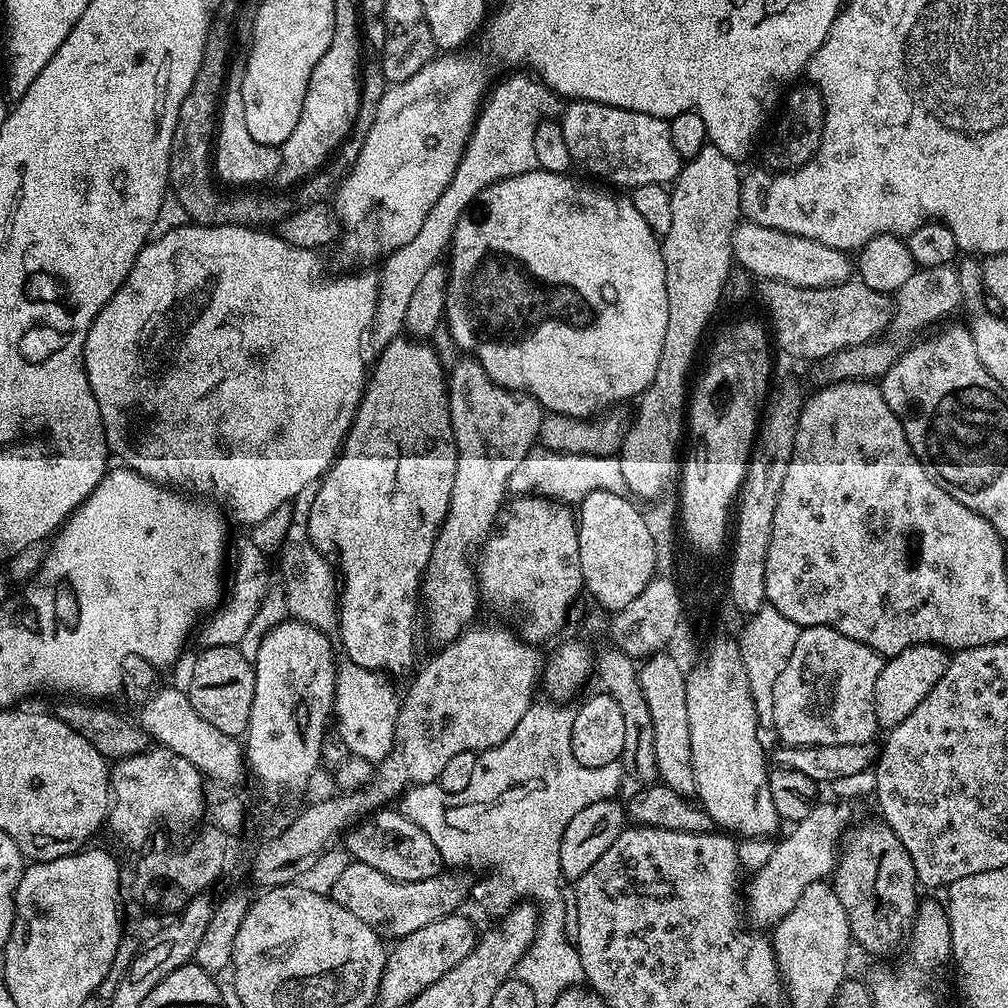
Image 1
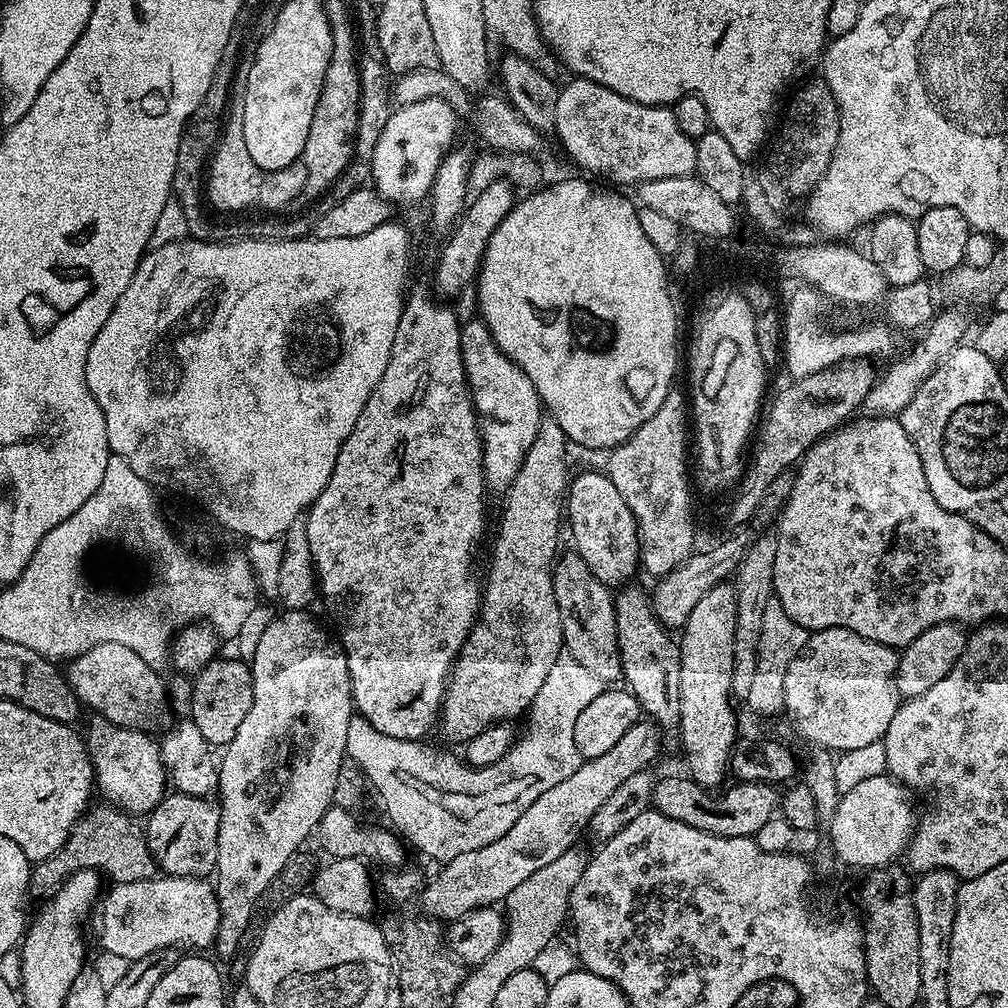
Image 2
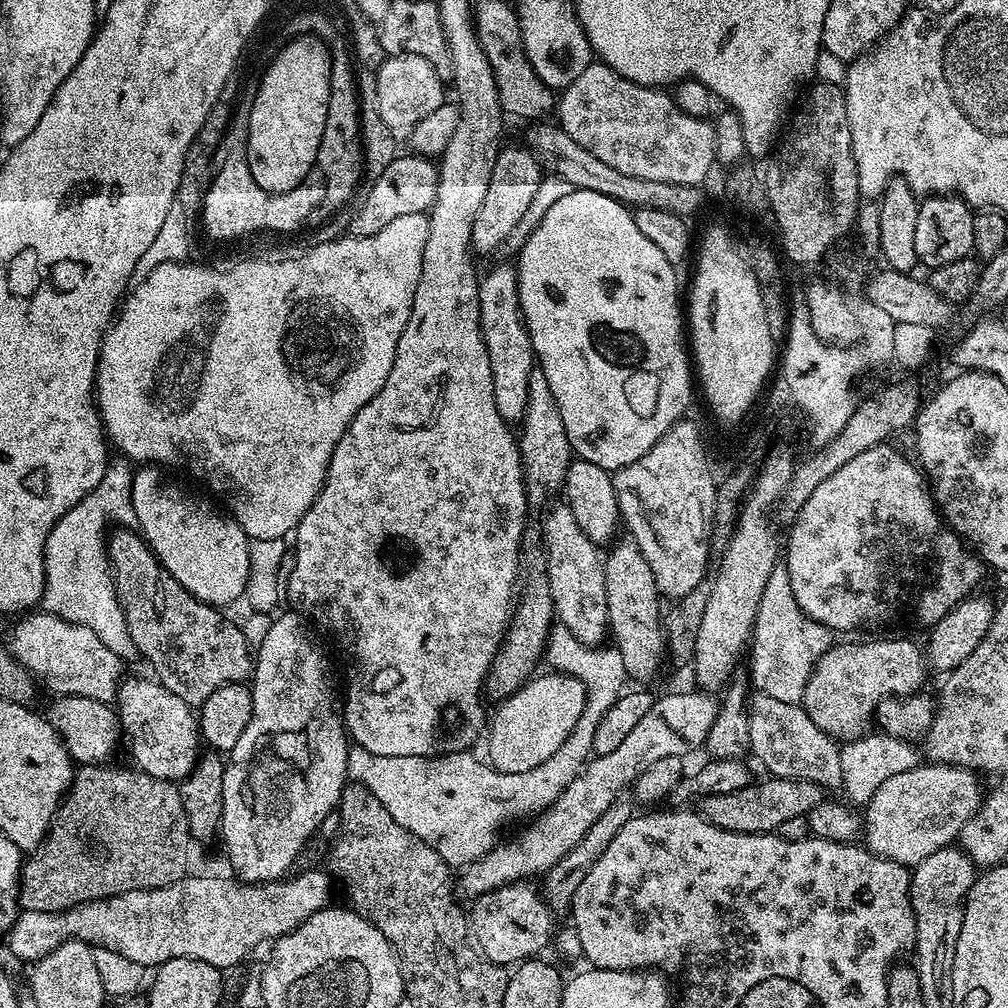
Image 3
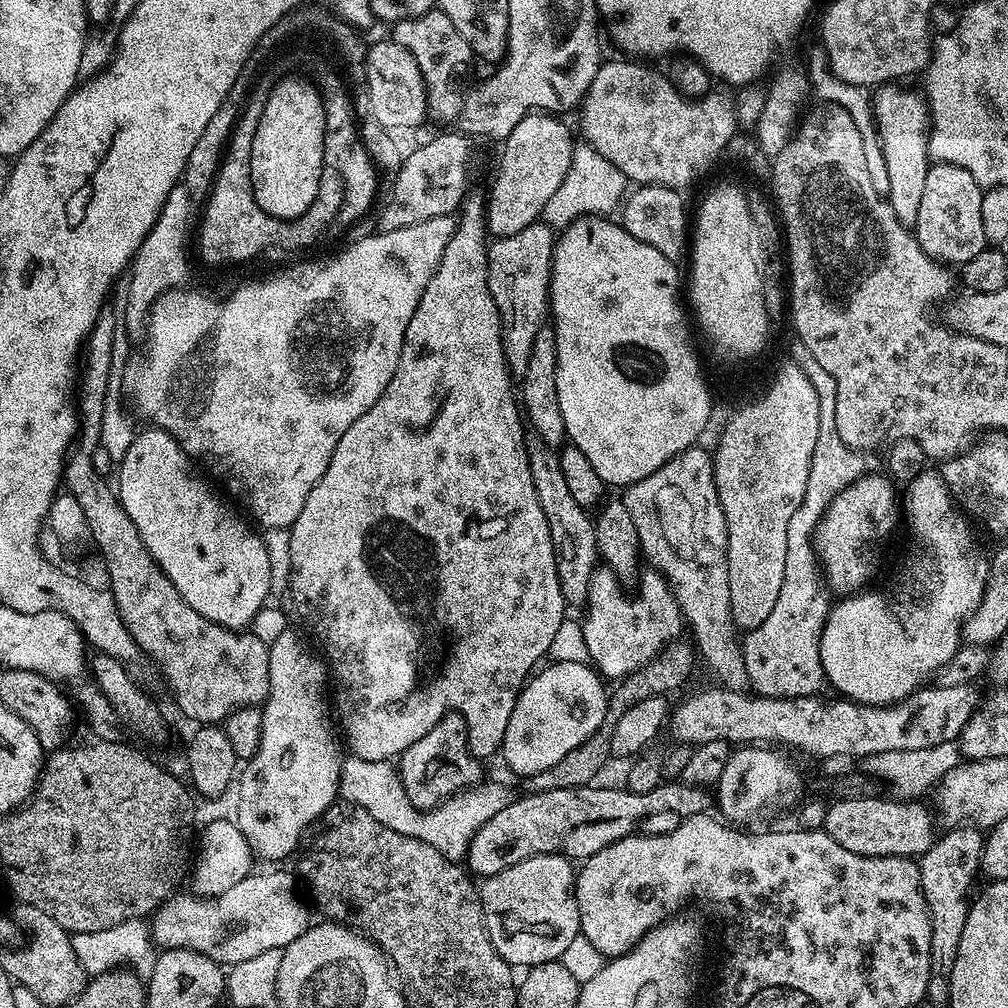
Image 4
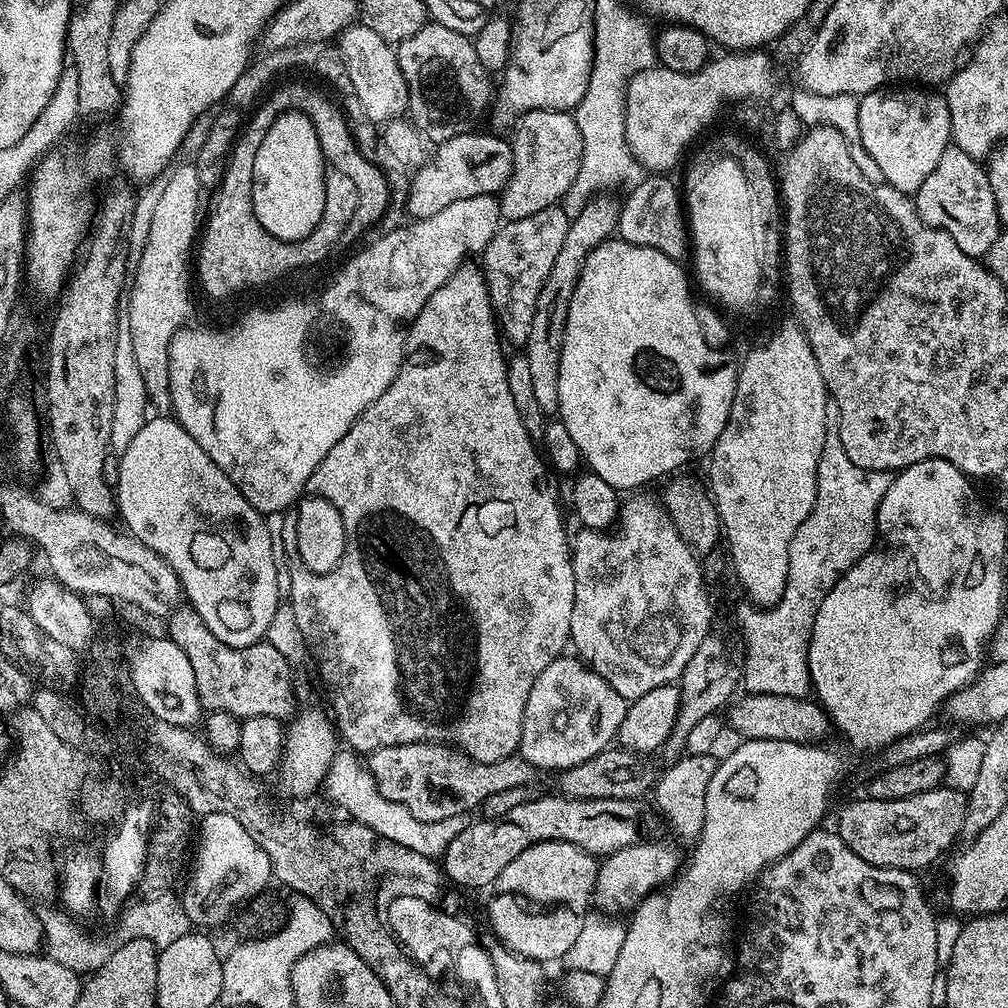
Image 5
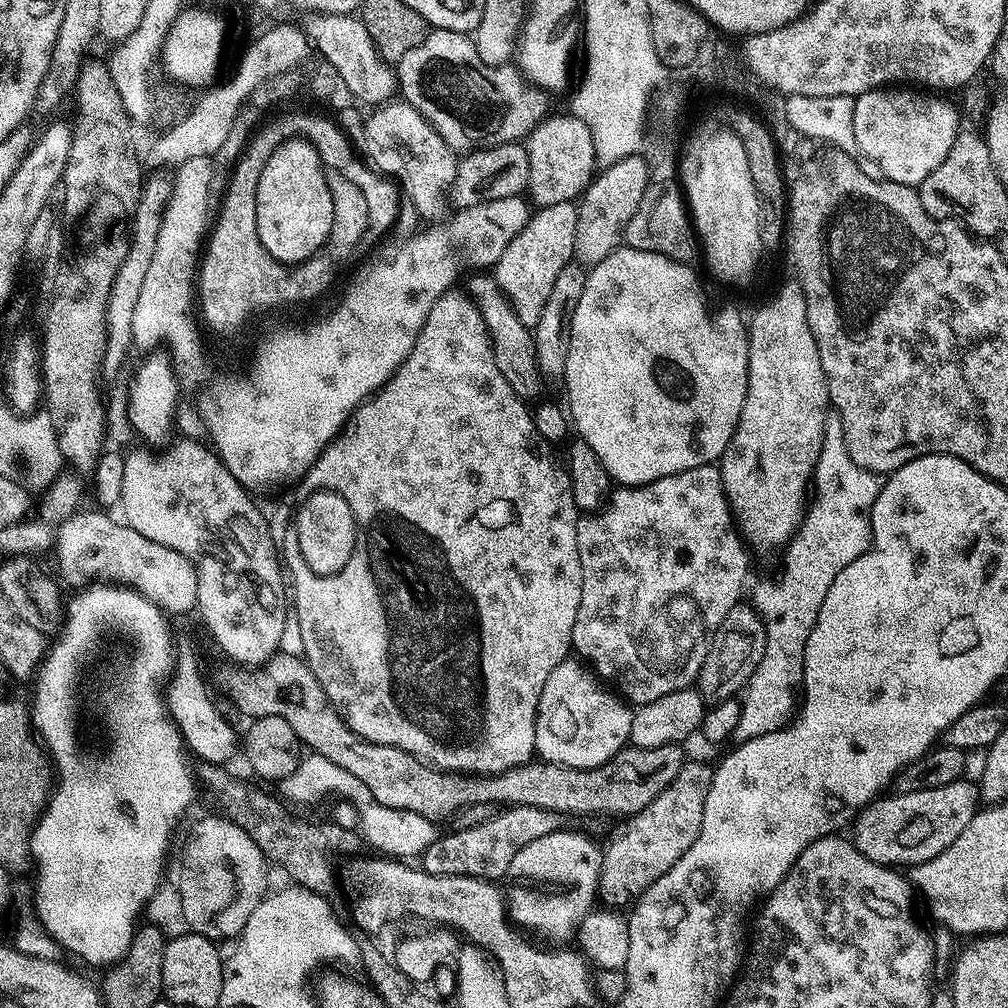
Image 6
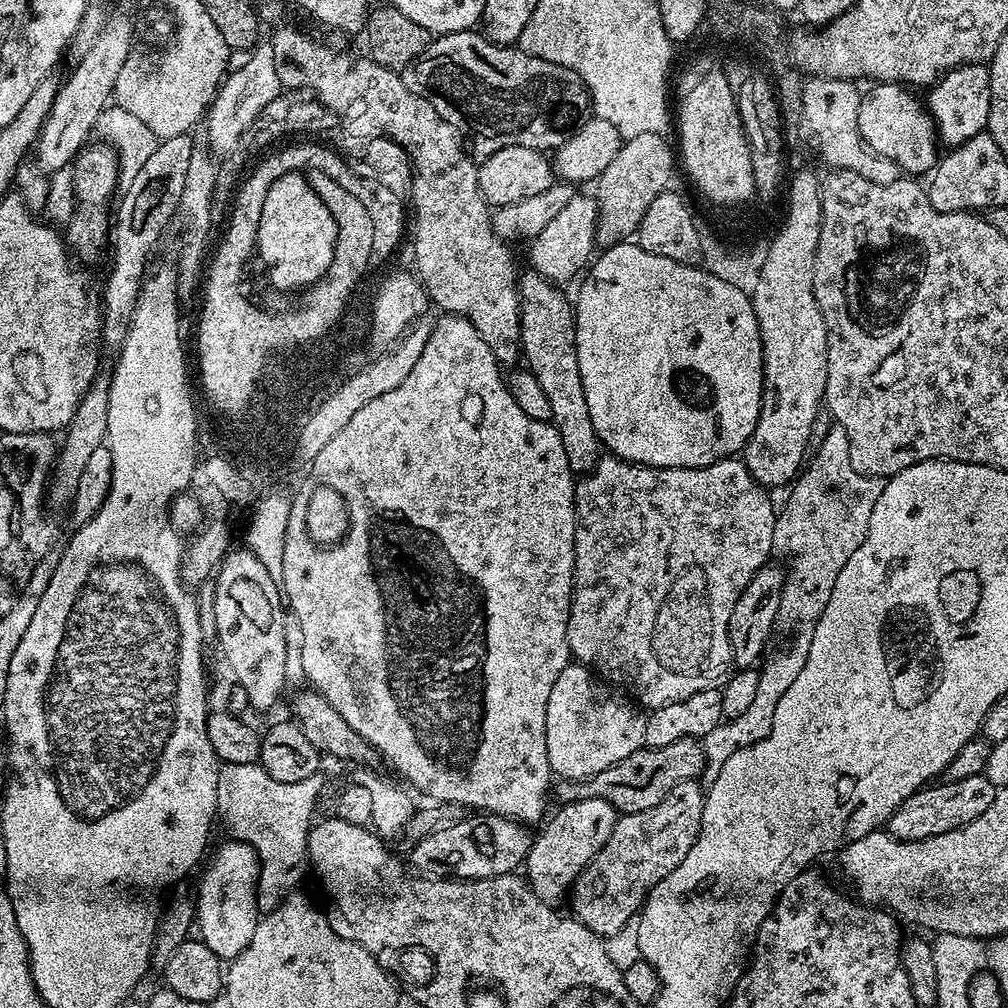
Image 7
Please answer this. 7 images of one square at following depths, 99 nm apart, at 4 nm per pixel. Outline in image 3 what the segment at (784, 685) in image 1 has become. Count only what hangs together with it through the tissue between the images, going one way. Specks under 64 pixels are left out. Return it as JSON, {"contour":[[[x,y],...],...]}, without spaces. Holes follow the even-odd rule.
{"contour":[[[864,640],[861,644],[833,643],[822,654],[806,682],[803,708],[818,730],[837,742],[865,735],[876,707],[883,700],[910,696],[924,680],[926,660],[912,640]]]}

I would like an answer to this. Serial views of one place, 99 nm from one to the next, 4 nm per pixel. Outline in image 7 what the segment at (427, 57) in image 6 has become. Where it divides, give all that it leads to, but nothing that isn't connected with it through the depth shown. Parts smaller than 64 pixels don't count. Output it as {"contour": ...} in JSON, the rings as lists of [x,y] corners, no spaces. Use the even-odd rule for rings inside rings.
{"contour":[[[476,30],[467,32],[446,32],[437,35],[426,46],[426,50],[422,50],[422,54],[418,54],[418,58],[414,58],[414,62],[410,62],[402,69],[402,79],[404,84],[414,94],[418,94],[418,98],[426,98],[426,102],[430,102],[430,106],[434,106],[434,110],[438,110],[438,114],[442,114],[442,118],[446,118],[446,122],[450,122],[465,137],[472,136],[471,147],[480,151],[481,157],[494,154],[498,150],[502,150],[506,146],[526,146],[527,148],[539,148],[541,150],[555,150],[576,133],[577,125],[581,123],[589,115],[590,97],[587,86],[582,82],[582,78],[578,74],[574,74],[574,70],[570,70],[566,66],[558,66],[554,62],[546,62],[542,58],[534,58],[530,54],[526,54],[519,46],[509,46],[506,44],[493,44],[487,36]]]}

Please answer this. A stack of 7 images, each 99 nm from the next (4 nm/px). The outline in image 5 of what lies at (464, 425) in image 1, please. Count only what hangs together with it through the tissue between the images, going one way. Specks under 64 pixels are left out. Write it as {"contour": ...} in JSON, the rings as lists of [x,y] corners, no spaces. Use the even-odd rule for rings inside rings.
{"contour":[[[563,207],[538,210],[538,214],[525,220],[505,223],[484,248],[482,271],[488,283],[488,293],[492,295],[492,307],[496,309],[499,327],[509,345],[527,345],[538,294],[554,267],[554,258],[558,258],[562,250],[562,242],[566,242],[569,223],[570,218]]]}

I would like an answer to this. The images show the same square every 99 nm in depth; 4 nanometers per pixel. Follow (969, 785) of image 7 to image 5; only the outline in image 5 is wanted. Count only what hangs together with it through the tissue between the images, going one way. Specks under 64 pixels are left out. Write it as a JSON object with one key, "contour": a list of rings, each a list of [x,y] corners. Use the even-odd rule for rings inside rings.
{"contour":[[[939,786],[929,792],[914,794],[897,801],[861,799],[841,810],[840,821],[834,828],[842,838],[842,842],[846,842],[846,846],[854,850],[854,854],[858,854],[858,858],[883,868],[921,870],[920,868],[930,867],[955,842],[956,835],[961,835],[964,819],[968,817],[968,796],[963,791],[947,786]]]}

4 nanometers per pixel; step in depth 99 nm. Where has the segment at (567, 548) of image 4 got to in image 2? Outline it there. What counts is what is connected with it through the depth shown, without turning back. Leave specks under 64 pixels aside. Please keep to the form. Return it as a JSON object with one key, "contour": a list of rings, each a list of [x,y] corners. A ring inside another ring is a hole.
{"contour":[[[568,550],[555,561],[552,573],[555,602],[561,615],[565,651],[583,667],[606,684],[617,683],[622,677],[621,654],[617,642],[616,604],[609,585],[596,578],[585,560]]]}

